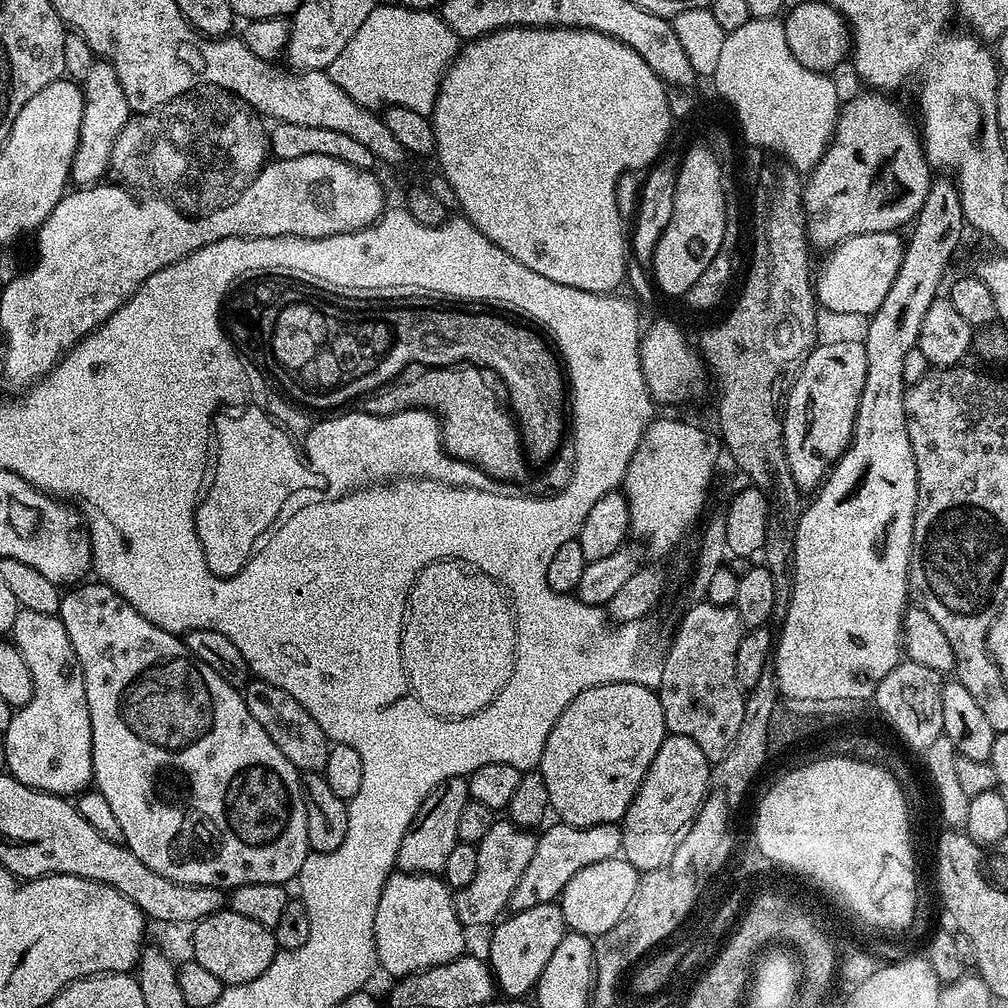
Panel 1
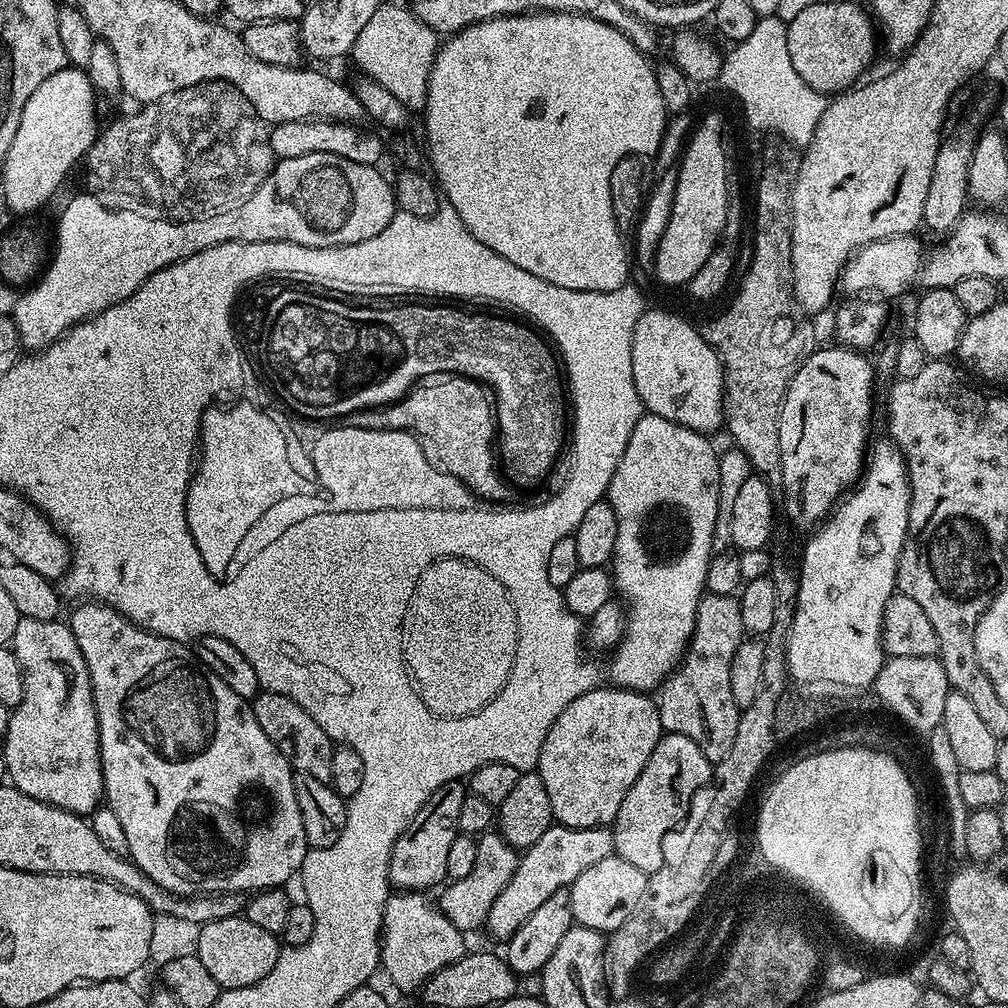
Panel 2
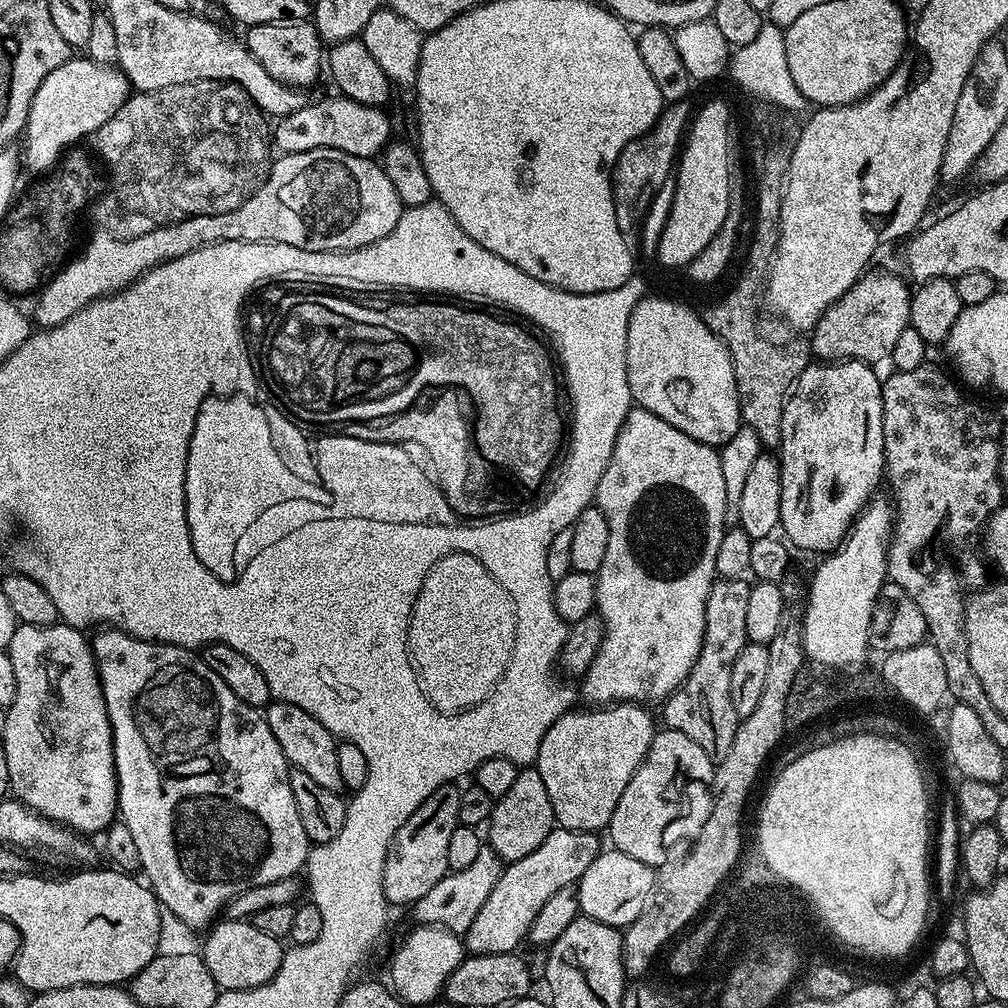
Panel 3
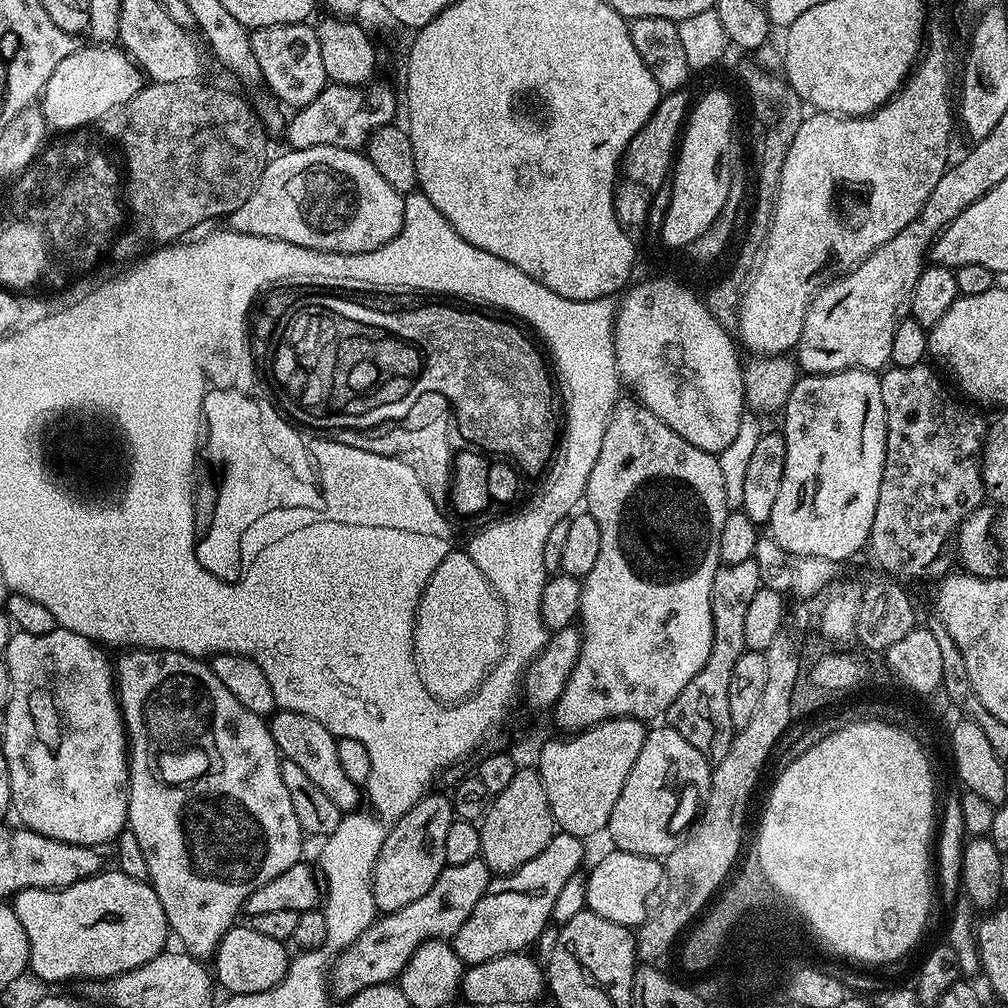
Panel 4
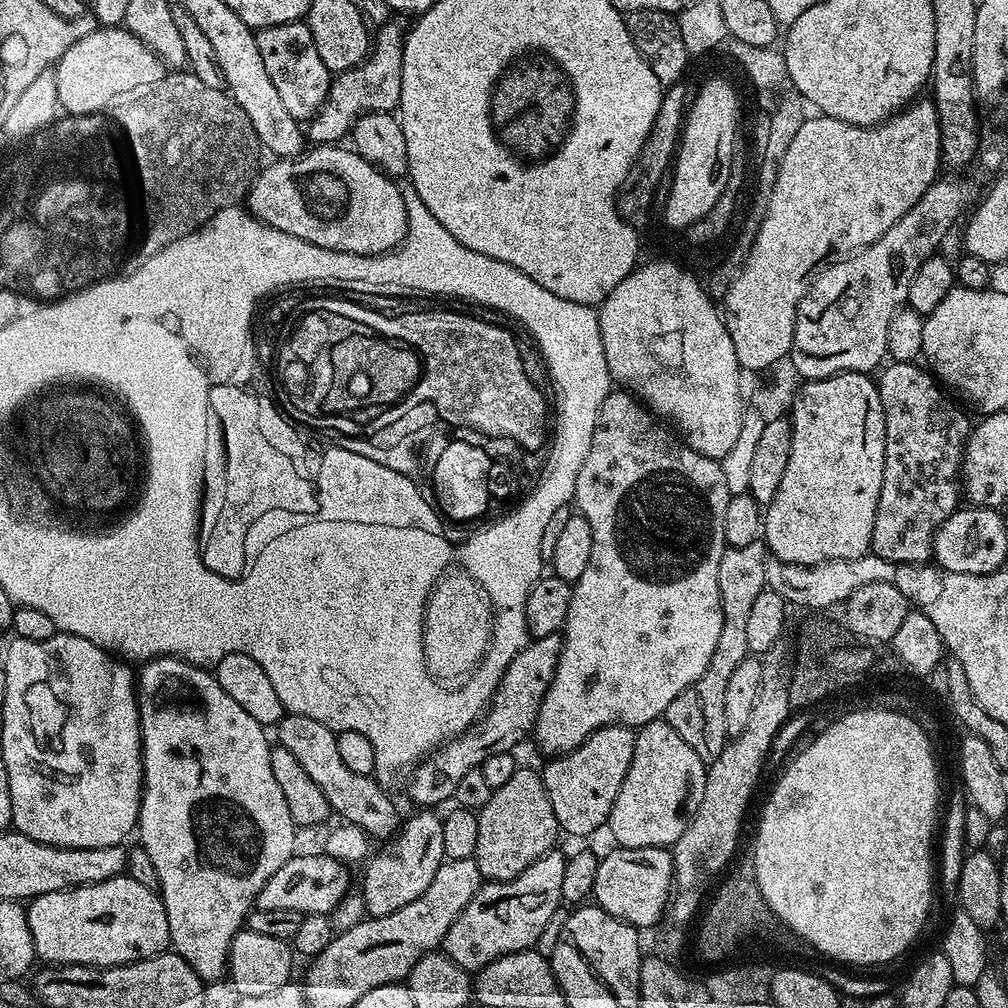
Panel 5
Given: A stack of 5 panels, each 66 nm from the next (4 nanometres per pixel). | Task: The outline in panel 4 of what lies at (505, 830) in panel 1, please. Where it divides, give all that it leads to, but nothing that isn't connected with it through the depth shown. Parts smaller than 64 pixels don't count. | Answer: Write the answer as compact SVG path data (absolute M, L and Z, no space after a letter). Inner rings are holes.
M474 859L461 864L449 864L438 874L438 882L410 906L383 913L359 938L333 959L328 973L328 986L333 997L346 1002L366 986L378 986L395 981L410 960L410 954L428 940L451 941L462 930L462 922L474 914L474 906L488 893L490 873L486 862Z

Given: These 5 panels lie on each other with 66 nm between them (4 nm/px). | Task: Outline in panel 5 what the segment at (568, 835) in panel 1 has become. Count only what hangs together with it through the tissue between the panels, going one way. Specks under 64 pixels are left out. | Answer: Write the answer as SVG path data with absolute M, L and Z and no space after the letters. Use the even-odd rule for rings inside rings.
M553 850L534 862L534 866L522 870L518 878L481 883L474 898L466 902L466 910L446 930L444 953L468 973L475 974L506 954L535 949L542 930L546 930L550 918L561 907L565 859L565 853Z

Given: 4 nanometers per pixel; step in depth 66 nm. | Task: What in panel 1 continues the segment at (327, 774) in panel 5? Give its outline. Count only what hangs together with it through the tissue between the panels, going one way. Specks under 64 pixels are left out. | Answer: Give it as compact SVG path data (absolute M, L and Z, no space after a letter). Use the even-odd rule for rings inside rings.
M255 678L249 679L244 685L242 695L246 702L246 710L254 714L258 726L262 726L266 734L270 734L270 742L274 742L274 746L278 746L278 750L282 750L282 754L290 758L296 769L302 774L323 773L330 747L328 735L324 733L322 726L318 726L318 722L314 722L314 718L310 718L310 714L306 714L306 710L298 701L290 698L286 690L278 690L278 686Z

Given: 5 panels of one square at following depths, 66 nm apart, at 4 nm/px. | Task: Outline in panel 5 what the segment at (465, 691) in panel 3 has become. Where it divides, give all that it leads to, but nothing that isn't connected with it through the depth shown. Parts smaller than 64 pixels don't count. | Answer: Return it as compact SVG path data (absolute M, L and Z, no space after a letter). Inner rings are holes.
M452 570L441 576L424 607L423 659L429 673L440 680L469 673L488 647L493 615L483 588L467 572Z

